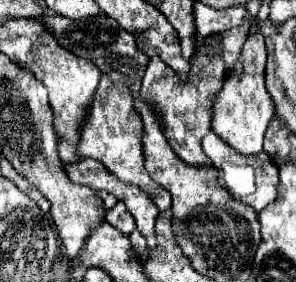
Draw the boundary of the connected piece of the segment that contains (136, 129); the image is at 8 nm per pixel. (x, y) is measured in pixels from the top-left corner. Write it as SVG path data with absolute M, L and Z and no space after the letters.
M105 74L99 82L99 88L93 98L93 106L87 118L87 124L81 132L81 142L77 146L77 152L83 158L95 158L99 160L109 172L113 172L121 182L125 184L137 184L141 190L149 194L149 198L155 202L159 212L165 212L171 208L171 194L153 182L145 170L145 158L143 158L143 146L141 146L141 134L143 134L143 122L141 116L137 116L133 106L133 94L119 92L111 78Z

